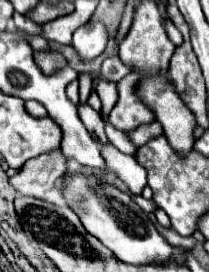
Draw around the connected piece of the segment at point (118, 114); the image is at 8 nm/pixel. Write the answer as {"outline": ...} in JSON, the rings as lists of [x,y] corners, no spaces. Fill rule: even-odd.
{"outline":[[[129,73],[123,80],[117,82],[117,90],[119,90],[119,102],[115,104],[115,108],[109,114],[109,122],[125,132],[135,130],[141,124],[151,124],[155,122],[155,114],[151,112],[151,108],[147,108],[147,104],[139,98],[137,94],[137,82],[140,75],[137,73]]]}

